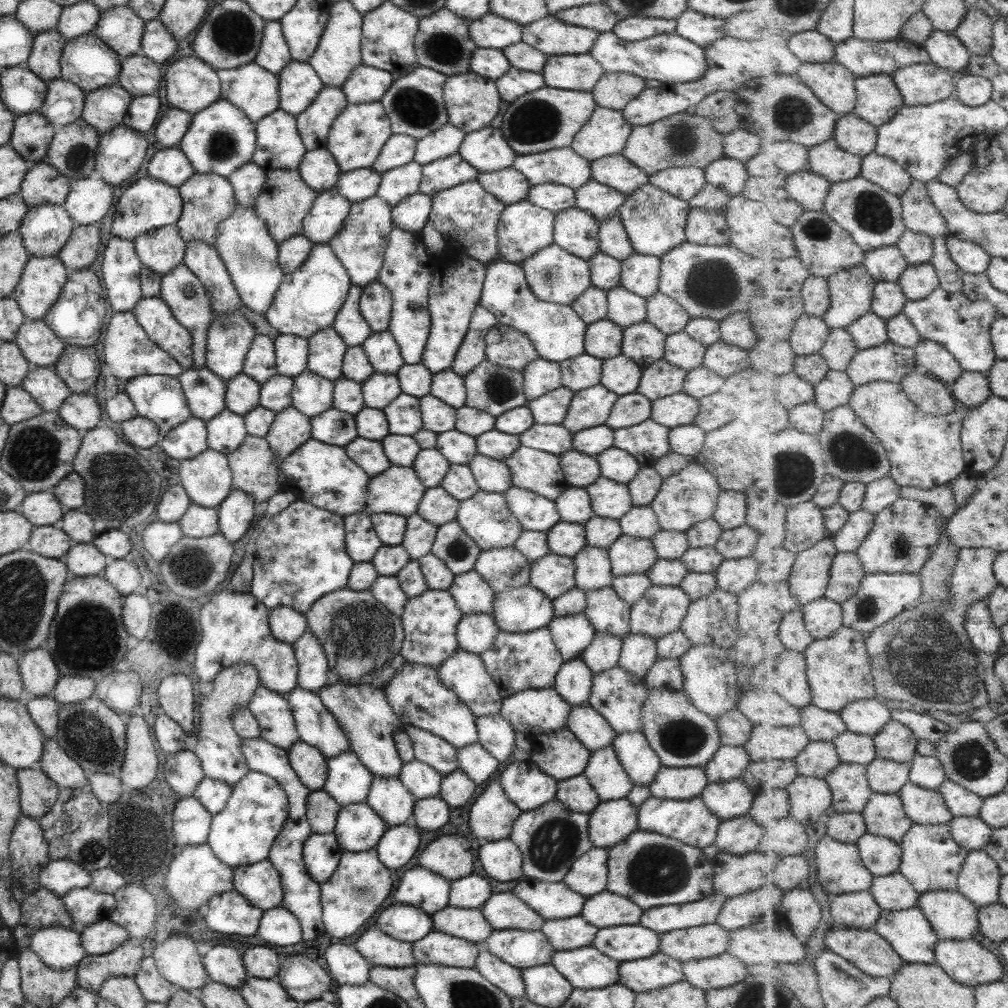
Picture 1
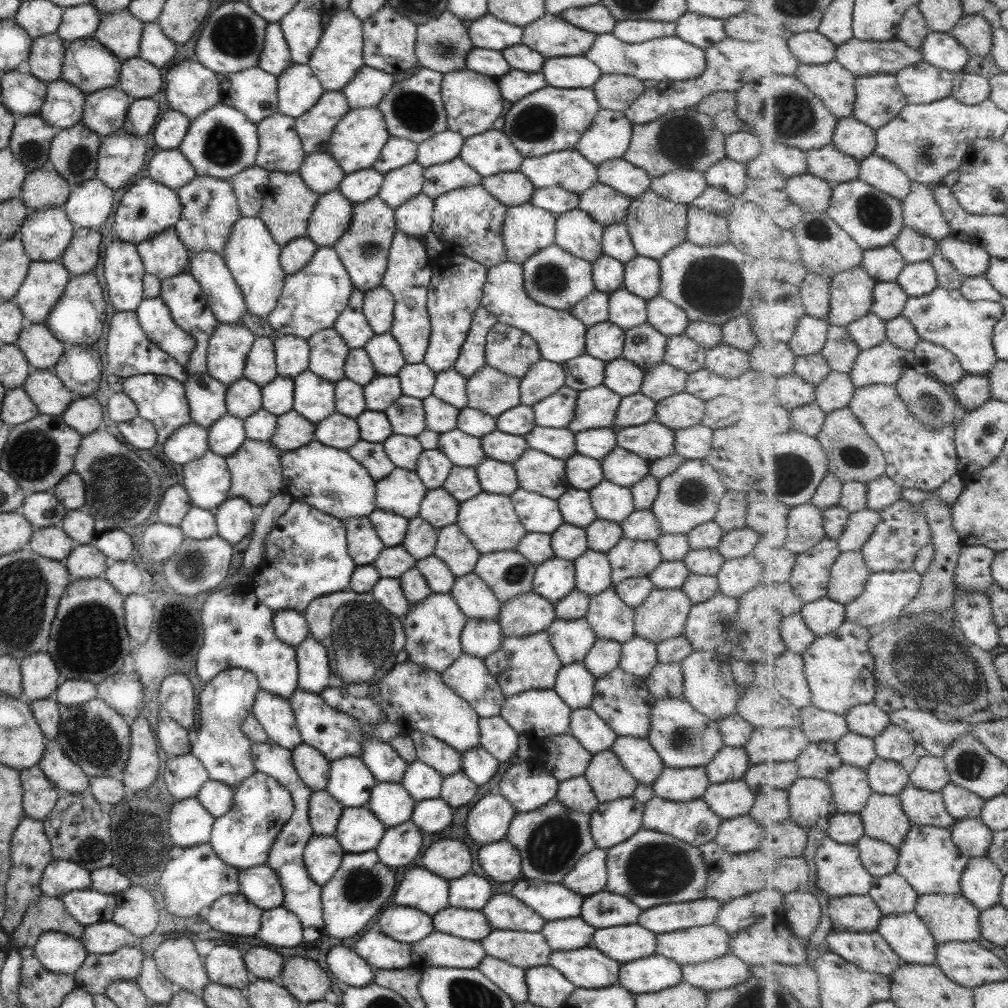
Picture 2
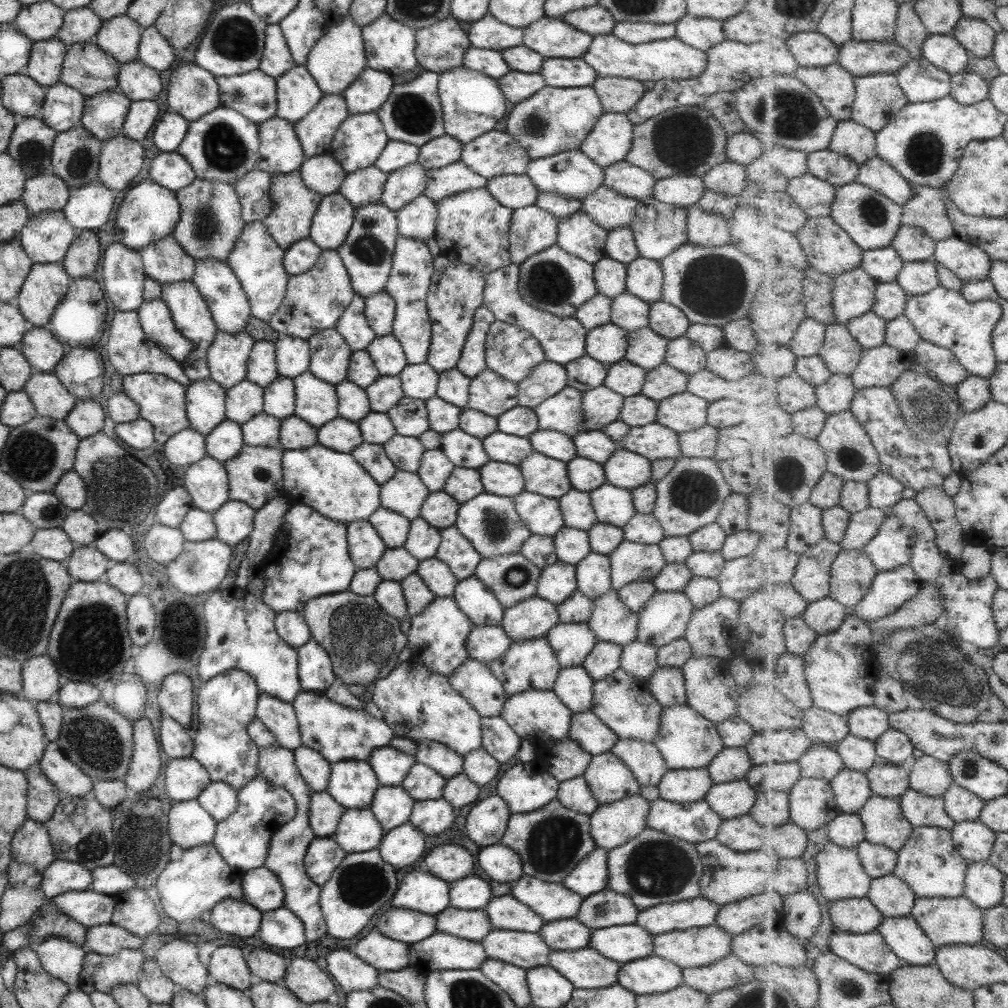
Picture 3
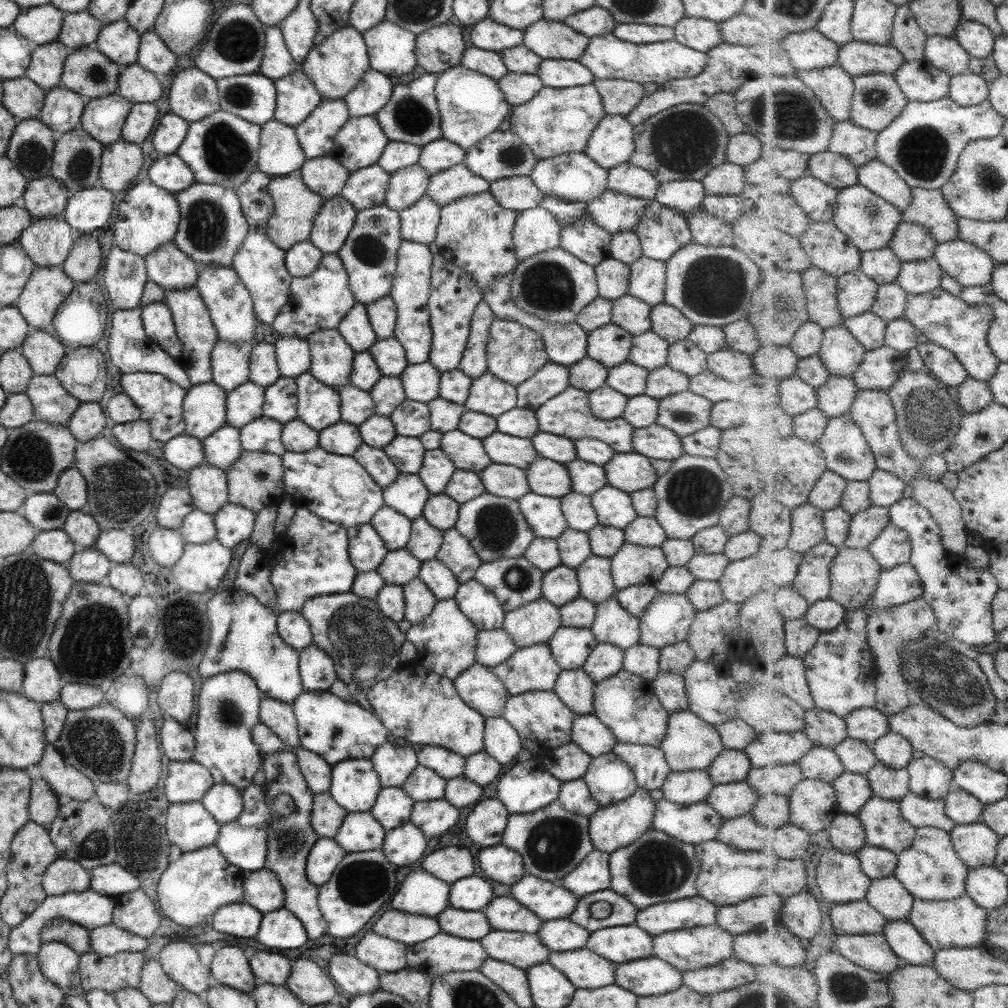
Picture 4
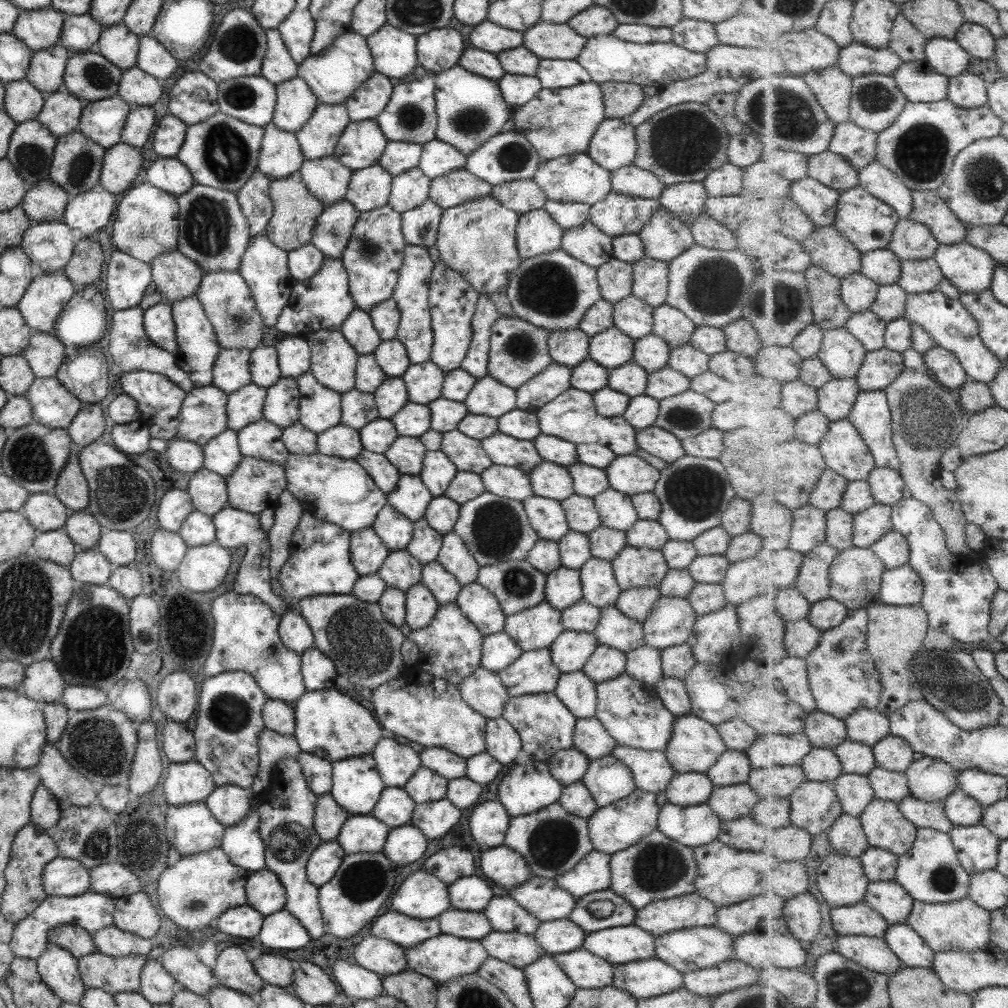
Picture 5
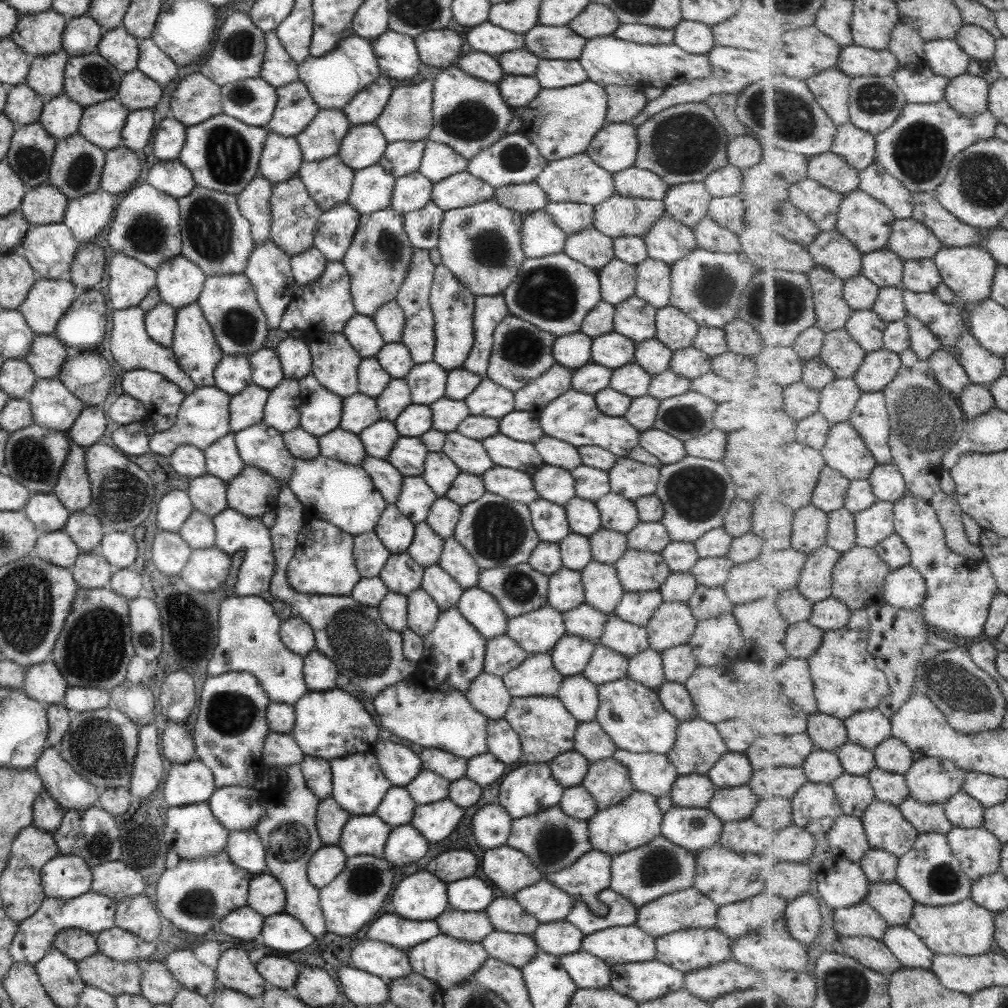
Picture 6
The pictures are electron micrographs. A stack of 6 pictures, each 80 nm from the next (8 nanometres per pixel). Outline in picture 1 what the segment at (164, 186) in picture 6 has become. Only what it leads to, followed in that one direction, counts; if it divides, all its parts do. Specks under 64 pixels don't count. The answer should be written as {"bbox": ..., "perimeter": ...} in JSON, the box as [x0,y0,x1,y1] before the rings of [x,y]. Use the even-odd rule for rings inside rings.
{"bbox":[147,147,195,189],"perimeter":[[[178,147],[163,148],[155,152],[147,162],[147,175],[155,181],[177,189],[182,186],[195,171]]]}

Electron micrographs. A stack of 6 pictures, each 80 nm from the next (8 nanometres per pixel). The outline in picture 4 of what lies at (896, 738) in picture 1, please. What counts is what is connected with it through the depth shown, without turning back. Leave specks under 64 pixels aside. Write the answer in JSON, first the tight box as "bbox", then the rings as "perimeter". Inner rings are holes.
{"bbox":[872,731,913,768],"perimeter":[[[890,731],[872,744],[879,761],[891,768],[907,768],[913,761],[911,742],[901,733]]]}

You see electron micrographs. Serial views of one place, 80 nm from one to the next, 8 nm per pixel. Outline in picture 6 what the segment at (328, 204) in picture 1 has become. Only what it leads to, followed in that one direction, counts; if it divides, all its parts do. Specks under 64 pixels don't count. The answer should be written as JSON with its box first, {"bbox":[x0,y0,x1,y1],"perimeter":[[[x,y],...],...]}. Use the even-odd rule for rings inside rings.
{"bbox":[312,203,360,262],"perimeter":[[[342,203],[322,212],[315,225],[312,247],[329,262],[339,262],[355,235],[360,214]]]}

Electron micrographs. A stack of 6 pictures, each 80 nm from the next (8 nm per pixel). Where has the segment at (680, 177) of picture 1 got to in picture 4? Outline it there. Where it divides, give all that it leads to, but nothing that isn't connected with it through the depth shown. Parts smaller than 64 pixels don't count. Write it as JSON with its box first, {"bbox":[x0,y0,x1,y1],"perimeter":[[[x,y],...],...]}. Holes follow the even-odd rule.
{"bbox":[654,180,705,218],"perimeter":[[[681,180],[658,184],[654,200],[689,218],[701,208],[701,202],[705,196],[700,181]]]}

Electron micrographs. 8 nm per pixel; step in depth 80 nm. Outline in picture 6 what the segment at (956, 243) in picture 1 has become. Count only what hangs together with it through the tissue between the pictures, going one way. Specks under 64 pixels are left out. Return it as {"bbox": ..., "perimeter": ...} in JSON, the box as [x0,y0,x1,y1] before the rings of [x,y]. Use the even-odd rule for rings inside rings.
{"bbox":[933,245,998,321],"perimeter":[[[978,245],[944,246],[934,256],[933,260],[942,274],[943,283],[949,286],[955,296],[958,297],[959,302],[957,304],[961,307],[962,316],[969,321],[971,309],[977,307],[981,301],[991,297],[998,262],[989,249]]]}

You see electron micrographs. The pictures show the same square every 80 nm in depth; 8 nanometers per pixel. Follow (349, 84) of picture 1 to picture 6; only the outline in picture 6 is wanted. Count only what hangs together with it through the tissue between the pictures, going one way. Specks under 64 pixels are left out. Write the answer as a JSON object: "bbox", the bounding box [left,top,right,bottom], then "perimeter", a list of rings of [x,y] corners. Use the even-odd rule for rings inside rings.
{"bbox":[342,76,391,125],"perimeter":[[[380,76],[353,96],[342,108],[343,114],[351,125],[373,123],[382,113],[391,91],[391,84]]]}

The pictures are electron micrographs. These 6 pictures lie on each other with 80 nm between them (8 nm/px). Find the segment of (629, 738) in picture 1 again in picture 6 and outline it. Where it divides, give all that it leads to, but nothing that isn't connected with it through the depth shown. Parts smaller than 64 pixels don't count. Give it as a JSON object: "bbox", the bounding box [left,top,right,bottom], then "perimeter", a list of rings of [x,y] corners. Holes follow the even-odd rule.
{"bbox":[611,749,678,796],"perimeter":[[[616,749],[611,757],[627,770],[631,787],[637,792],[663,796],[670,792],[671,785],[678,778],[675,767],[663,754]]]}

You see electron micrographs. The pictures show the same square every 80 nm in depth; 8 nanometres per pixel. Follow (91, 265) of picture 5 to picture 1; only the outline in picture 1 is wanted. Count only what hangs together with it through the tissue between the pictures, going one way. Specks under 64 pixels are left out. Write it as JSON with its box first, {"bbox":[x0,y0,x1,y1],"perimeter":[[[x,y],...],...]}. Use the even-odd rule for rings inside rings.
{"bbox":[56,226,99,271],"perimeter":[[[75,226],[67,242],[56,254],[67,271],[88,268],[95,260],[99,248],[99,230],[97,226]]]}

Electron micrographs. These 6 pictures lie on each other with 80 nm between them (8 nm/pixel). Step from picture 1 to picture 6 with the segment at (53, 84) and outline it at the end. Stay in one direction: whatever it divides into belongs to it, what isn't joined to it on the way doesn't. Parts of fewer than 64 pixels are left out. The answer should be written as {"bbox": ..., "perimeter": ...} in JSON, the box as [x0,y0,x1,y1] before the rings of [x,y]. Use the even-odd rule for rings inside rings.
{"bbox":[37,93,82,141],"perimeter":[[[62,93],[44,99],[37,123],[46,130],[46,134],[60,141],[78,132],[82,112],[82,106]]]}

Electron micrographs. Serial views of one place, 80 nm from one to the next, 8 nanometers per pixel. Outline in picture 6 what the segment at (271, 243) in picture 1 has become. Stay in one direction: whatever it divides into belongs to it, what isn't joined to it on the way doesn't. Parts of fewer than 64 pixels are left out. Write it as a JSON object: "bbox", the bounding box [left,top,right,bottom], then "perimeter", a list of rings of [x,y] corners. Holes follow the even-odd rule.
{"bbox":[242,241,297,329],"perimeter":[[[270,241],[255,245],[242,272],[252,284],[256,302],[265,315],[269,329],[278,328],[283,313],[294,297],[297,286],[290,269],[290,256]]]}

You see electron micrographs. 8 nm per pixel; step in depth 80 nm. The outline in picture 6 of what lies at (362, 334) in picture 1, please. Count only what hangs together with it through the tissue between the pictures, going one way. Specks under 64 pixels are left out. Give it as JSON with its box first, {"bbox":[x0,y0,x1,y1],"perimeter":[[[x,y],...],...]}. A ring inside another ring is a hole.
{"bbox":[341,313,384,358],"perimeter":[[[355,313],[345,323],[341,334],[360,358],[375,357],[384,345],[372,317]]]}

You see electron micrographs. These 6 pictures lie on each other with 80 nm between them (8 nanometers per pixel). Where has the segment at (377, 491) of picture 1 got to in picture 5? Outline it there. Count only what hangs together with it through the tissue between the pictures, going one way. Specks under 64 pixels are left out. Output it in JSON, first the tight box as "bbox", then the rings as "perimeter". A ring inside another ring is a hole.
{"bbox":[386,474,432,523],"perimeter":[[[401,474],[395,488],[386,495],[386,501],[412,523],[423,519],[432,499],[419,475]]]}

